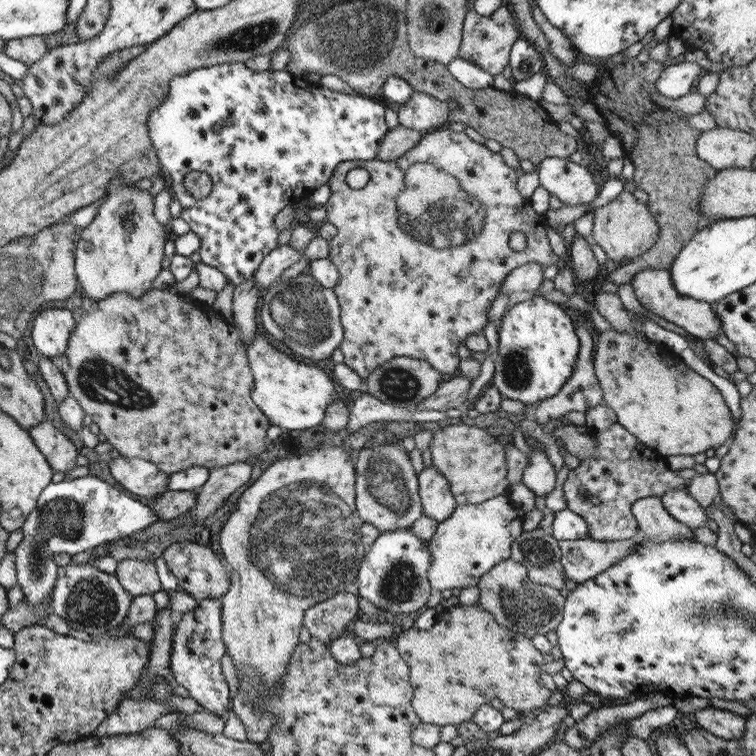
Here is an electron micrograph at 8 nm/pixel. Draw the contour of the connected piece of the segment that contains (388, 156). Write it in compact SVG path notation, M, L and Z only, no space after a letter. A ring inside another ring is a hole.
M398 125L393 129L389 129L385 139L381 140L378 147L377 158L381 161L393 161L414 148L425 134L421 134L419 130L406 128L404 125Z

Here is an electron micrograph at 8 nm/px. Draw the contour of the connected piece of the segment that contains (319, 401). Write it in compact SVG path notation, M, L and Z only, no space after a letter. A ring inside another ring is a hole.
M256 331L245 349L254 380L252 401L271 425L288 431L306 430L322 424L326 408L339 399L330 376L322 368L298 362L277 350L259 331Z

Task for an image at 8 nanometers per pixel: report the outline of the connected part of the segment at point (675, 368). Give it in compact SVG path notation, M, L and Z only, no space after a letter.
M614 329L600 332L597 339L593 362L594 374L604 393L603 404L612 408L617 416L617 422L646 447L664 457L671 454L694 456L706 453L710 449L718 449L732 436L738 422L732 419L732 413L726 407L720 390L705 376L696 373L676 354L657 342L645 341Z

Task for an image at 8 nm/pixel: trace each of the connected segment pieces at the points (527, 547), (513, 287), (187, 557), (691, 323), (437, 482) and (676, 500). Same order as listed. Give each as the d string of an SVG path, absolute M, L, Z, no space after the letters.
M548 530L522 531L512 542L511 559L527 568L528 578L538 585L565 588L561 548Z
M530 262L515 268L502 281L499 294L512 294L512 292L536 292L544 281L543 266L537 262Z
M183 541L171 544L163 550L161 556L172 574L176 576L180 588L198 600L205 598L220 599L229 589L230 574L226 572L222 560L207 546L196 542Z
M669 269L641 270L637 272L637 275L633 276L630 283L636 298L638 298L643 307L654 312L654 314L658 314L664 320L684 328L686 332L689 332L696 339L708 340L708 338L712 338L716 340L716 336L723 334L721 320L715 313L715 309L710 306L710 302L680 296L674 288Z
M434 465L423 467L417 479L423 515L436 520L436 524L442 524L457 506L448 479Z
M672 489L661 496L666 511L678 522L696 530L709 521L705 510L700 508L699 502L690 494L688 489Z

